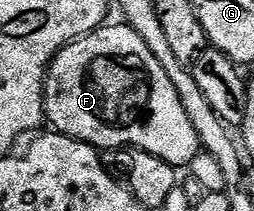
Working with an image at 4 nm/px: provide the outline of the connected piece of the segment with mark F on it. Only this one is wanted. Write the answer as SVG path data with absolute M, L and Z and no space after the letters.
M103 24L93 33L71 41L54 56L46 72L45 120L49 124L51 121L57 132L80 139L99 151L139 149L148 155L156 155L156 159L164 159L169 165L189 166L191 159L200 152L199 139L171 79L132 26L110 24Z

